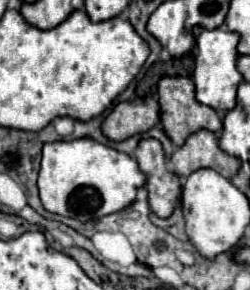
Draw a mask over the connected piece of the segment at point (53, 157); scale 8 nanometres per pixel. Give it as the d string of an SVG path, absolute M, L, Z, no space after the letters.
M79 138L71 142L51 142L43 146L43 158L41 158L41 170L39 170L39 196L47 212L75 218L81 222L97 220L101 216L119 212L127 208L137 194L137 188L145 186L145 174L139 170L137 160L133 160L127 154L121 154L119 150L113 150L111 146L99 144L91 138Z

